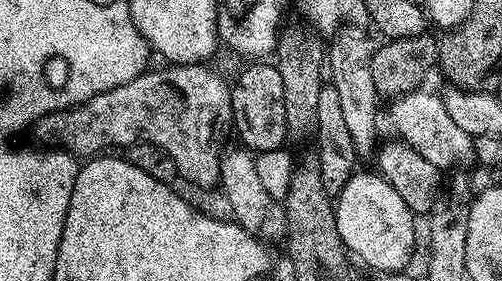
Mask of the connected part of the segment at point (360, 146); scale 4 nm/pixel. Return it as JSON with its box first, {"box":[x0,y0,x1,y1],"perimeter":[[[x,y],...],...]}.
{"box":[327,24,379,159],"perimeter":[[[349,24],[336,35],[337,39],[327,46],[327,74],[331,77],[331,85],[335,92],[339,92],[340,106],[343,117],[347,123],[347,133],[355,143],[355,152],[358,159],[372,159],[378,152],[379,139],[377,140],[377,102],[379,95],[375,88],[375,80],[371,76],[371,56],[374,43],[369,43],[368,38],[359,27]]]}

